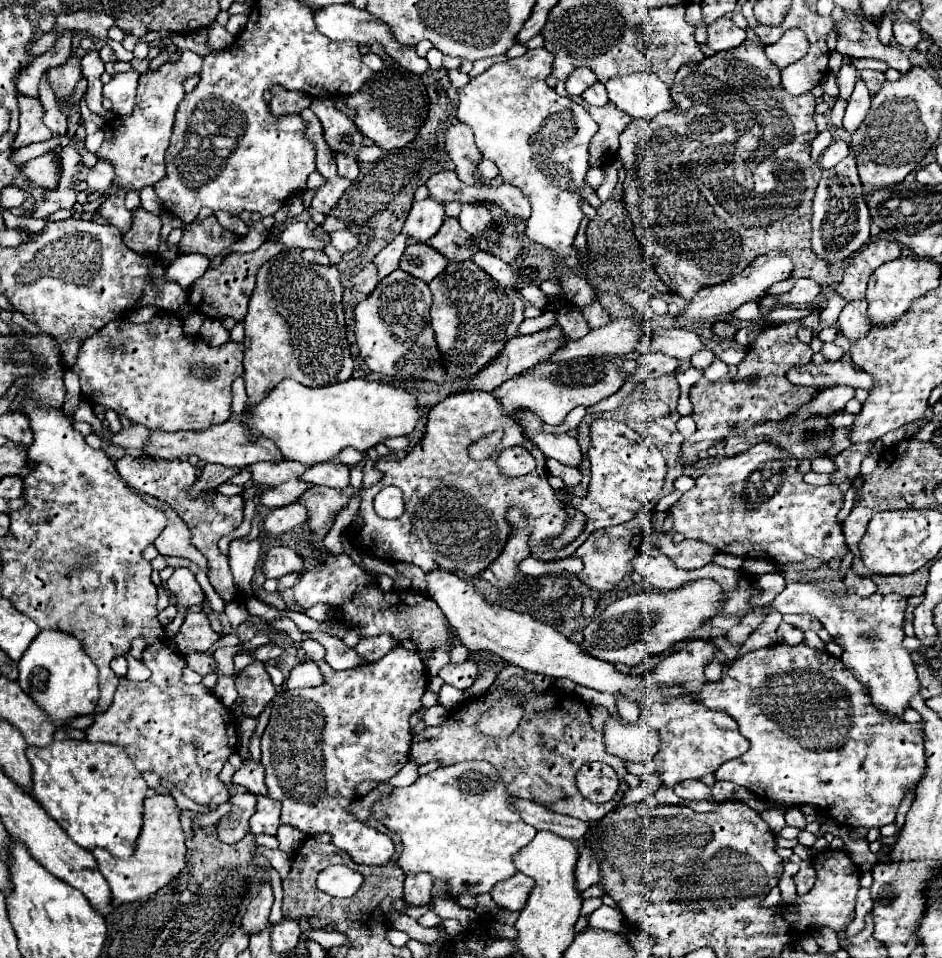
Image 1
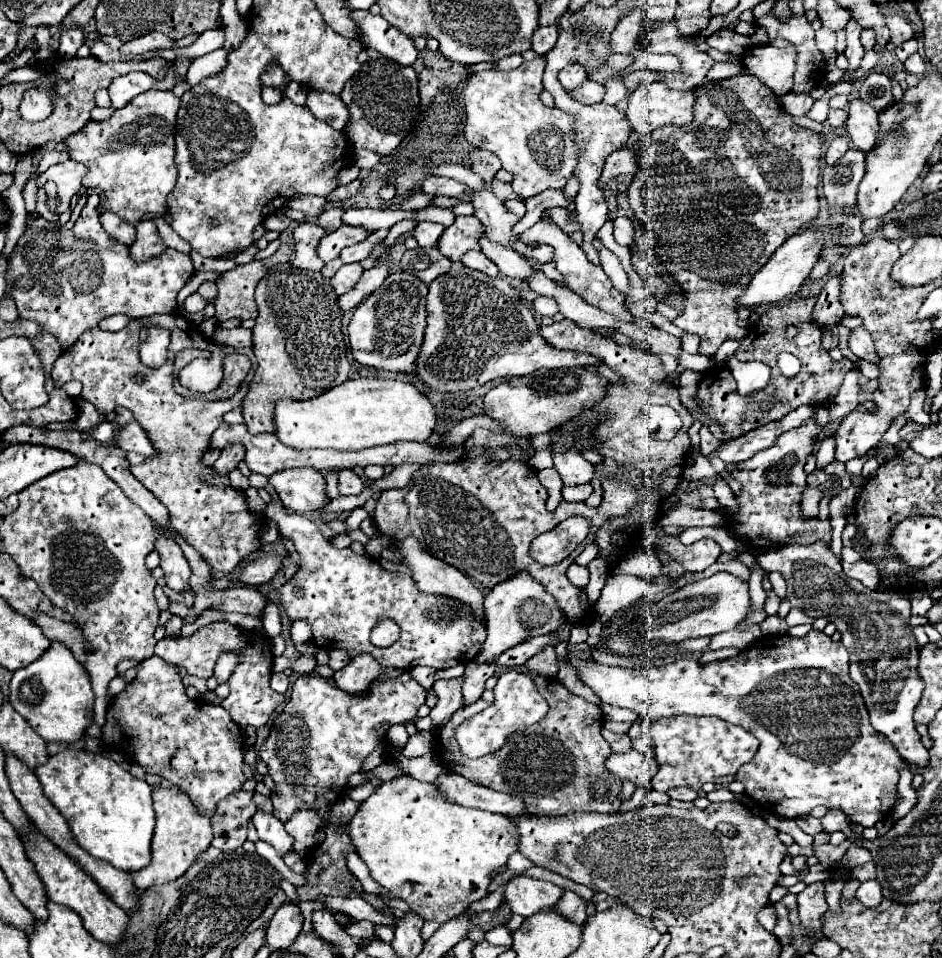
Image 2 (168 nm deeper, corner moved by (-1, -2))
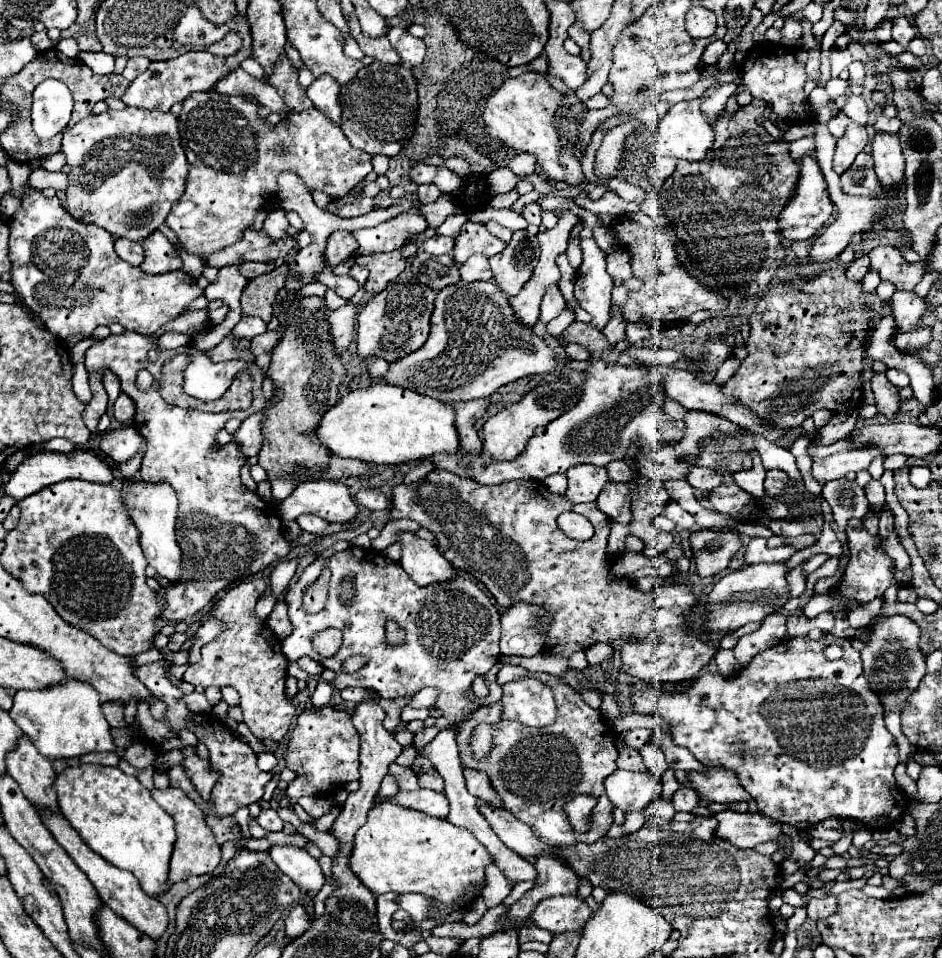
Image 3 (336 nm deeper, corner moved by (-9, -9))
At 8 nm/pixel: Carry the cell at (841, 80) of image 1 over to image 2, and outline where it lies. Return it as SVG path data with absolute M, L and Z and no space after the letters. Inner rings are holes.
M851 21L851 23L845 27L845 31L847 31L847 49L845 49L843 55L845 55L847 61L849 61L849 67L845 69L845 77L851 77L851 73L857 71L857 67L859 67L863 55L865 55L865 49L863 49L863 45L861 45L861 41L859 41L861 25L857 25L855 21Z

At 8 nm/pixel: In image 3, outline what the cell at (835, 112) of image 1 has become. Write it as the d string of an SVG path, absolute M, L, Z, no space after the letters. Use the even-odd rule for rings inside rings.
M841 112L841 114L833 116L833 118L831 118L831 122L829 122L827 126L829 126L829 130L831 130L831 134L833 134L835 138L841 138L841 136L843 136L843 132L845 132L845 128L849 126L849 122L851 122L851 120Z

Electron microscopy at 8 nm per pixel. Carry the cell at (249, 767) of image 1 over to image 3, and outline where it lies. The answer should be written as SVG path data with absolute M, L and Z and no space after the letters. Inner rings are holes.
M273 808L261 810L261 814L257 816L257 822L261 828L265 828L267 832L279 832L283 830L283 820L279 818L279 814Z

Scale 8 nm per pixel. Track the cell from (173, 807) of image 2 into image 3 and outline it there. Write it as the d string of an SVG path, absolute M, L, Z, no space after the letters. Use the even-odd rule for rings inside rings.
M165 788L165 790L151 790L151 796L155 798L155 802L173 816L175 820L175 830L177 830L177 842L173 848L173 856L171 856L171 870L169 870L169 882L181 882L189 876L201 876L207 872L213 872L221 860L221 848L217 848L215 836L211 834L209 826L205 824L205 816L201 812L201 808L187 798L187 794L179 788Z

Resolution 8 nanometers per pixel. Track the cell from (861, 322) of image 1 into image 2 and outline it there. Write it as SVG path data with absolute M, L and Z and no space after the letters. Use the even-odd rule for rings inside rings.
M861 325L861 327L855 327L849 335L849 349L855 357L861 357L861 359L867 359L867 361L877 361L877 353L875 353L875 347L873 347L873 339L869 335L869 331Z

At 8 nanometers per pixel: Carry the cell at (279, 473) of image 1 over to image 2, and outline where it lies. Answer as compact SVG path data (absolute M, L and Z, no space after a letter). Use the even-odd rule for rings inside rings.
M313 467L285 469L269 477L283 507L293 513L307 513L321 509L329 499L325 495L325 479Z

